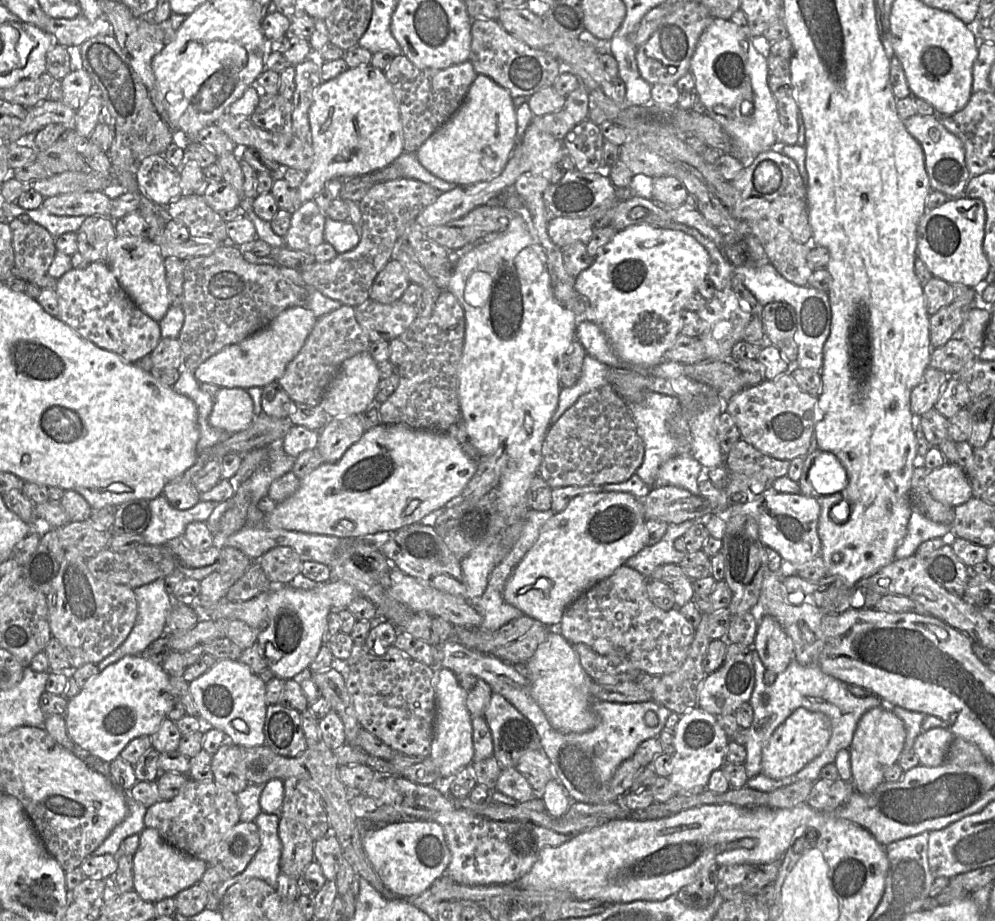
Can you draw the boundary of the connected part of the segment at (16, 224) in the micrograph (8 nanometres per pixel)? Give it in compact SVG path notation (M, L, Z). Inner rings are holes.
M14 218L9 223L12 233L12 246L14 250L14 267L34 271L38 274L47 274L55 257L55 238L35 222L22 222Z

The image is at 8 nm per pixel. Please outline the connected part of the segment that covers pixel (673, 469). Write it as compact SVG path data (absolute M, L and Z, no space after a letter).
M677 455L664 462L657 473L655 487L676 486L700 496L699 481L705 477L704 467L691 455Z

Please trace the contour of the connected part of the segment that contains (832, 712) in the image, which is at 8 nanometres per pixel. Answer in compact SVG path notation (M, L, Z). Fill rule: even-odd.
M755 648L752 649L752 657L755 668L755 686L749 703L753 708L754 716L749 727L749 736L744 745L747 751L744 763L748 781L746 786L770 793L778 788L793 784L802 780L815 782L824 766L834 763L836 756L842 749L849 749L854 732L861 717L870 709L882 706L882 699L876 695L858 697L848 690L848 684L831 675L824 673L817 665L802 665L795 659L787 669L778 674L773 684L767 684L764 679L766 668ZM763 694L769 695L769 702L762 702ZM806 708L810 711L822 712L831 721L832 733L828 745L824 751L807 764L802 770L793 776L783 779L773 779L762 773L762 752L774 731L797 709Z

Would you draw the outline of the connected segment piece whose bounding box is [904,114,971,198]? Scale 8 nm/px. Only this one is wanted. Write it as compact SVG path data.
M916 114L904 120L904 125L923 149L925 169L932 191L940 191L949 198L958 198L964 195L971 174L965 162L965 148L962 141L949 132L934 115Z

